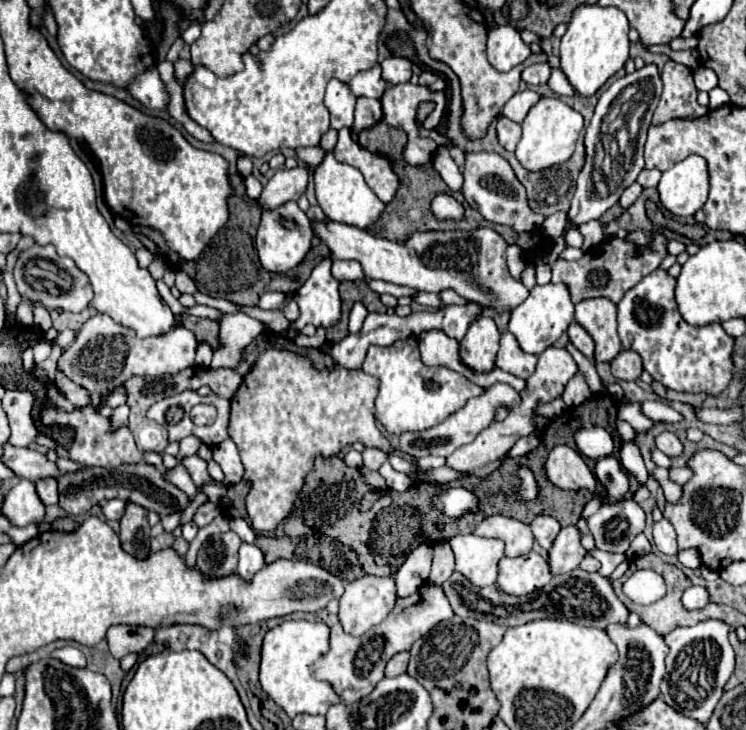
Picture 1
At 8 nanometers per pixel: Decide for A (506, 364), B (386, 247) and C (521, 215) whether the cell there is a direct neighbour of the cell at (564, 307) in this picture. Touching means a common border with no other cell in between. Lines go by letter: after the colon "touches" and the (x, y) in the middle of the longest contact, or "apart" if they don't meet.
A: touches (518, 344)
B: touches (522, 302)
C: apart

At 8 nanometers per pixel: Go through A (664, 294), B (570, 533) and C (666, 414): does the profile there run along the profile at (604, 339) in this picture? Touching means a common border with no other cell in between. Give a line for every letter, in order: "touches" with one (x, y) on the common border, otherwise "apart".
A: touches (617, 327)
B: apart
C: apart

